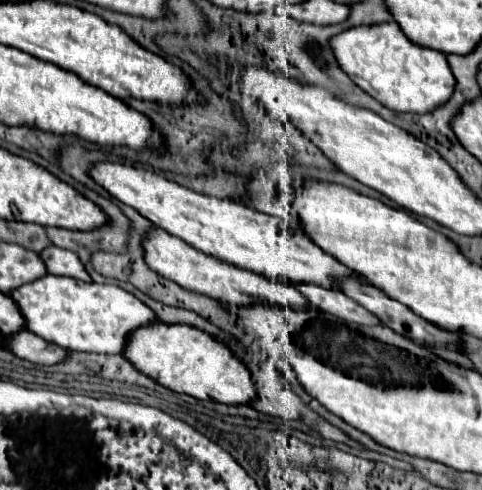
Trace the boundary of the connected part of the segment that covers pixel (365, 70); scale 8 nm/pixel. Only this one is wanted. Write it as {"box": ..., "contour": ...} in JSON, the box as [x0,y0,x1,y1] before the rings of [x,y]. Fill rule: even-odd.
{"box":[331,21,455,113],"contour":[[[395,21],[351,27],[333,37],[331,49],[345,73],[363,91],[393,111],[429,113],[453,95],[455,77],[447,63],[447,55],[415,45],[405,37]]]}

